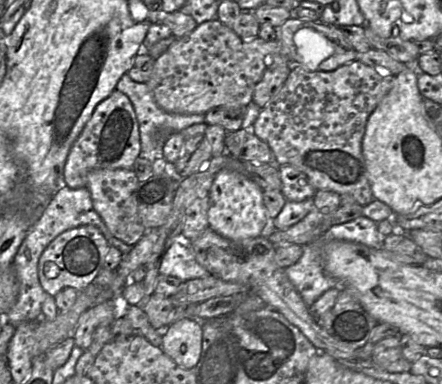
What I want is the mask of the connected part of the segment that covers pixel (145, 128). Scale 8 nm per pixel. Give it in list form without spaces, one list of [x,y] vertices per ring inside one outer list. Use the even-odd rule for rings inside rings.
[[[124,74],[116,85],[116,90],[131,101],[140,131],[141,151],[139,156],[151,163],[163,157],[163,142],[158,137],[160,131],[180,132],[199,123],[205,123],[204,114],[175,114],[161,109],[146,83],[137,83]]]

